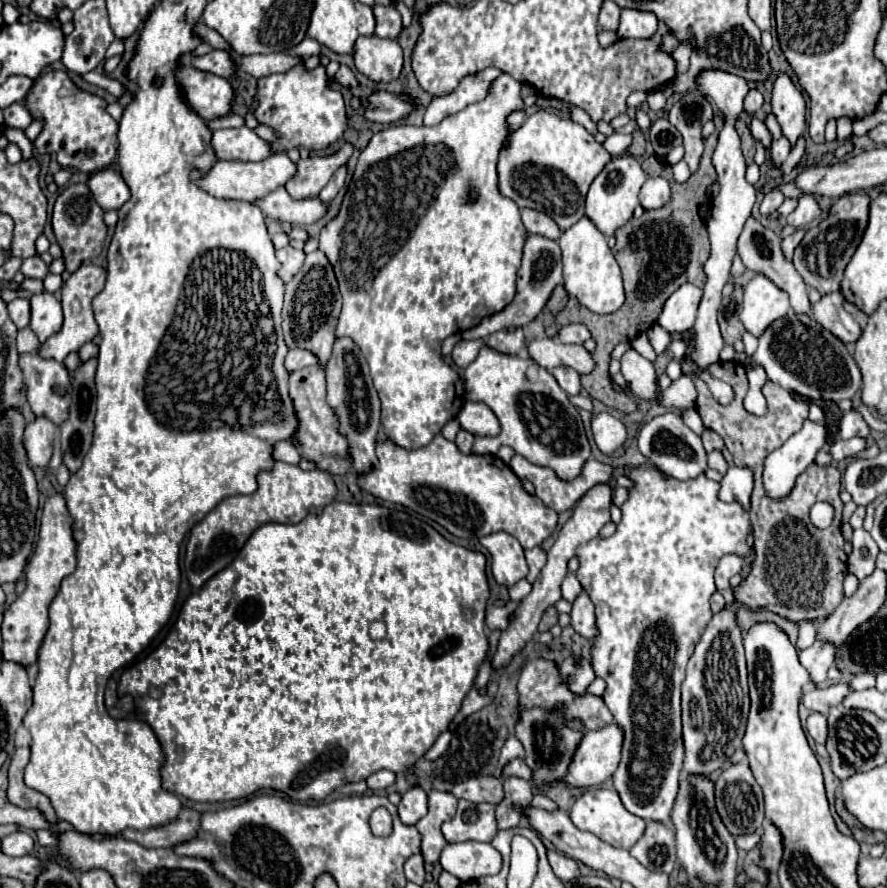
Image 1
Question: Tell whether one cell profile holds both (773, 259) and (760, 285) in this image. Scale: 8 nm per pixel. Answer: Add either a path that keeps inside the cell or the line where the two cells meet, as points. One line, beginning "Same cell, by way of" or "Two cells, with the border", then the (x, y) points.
Two cells, with the border (756, 273), (764, 274), (764, 276), (771, 278), (772, 282), (776, 283), (776, 286), (779, 286), (789, 294), (791, 312)

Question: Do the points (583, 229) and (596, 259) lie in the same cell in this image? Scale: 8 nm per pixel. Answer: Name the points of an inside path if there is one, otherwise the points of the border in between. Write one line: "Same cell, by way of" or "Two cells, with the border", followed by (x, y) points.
Same cell, by way of (592, 245)

